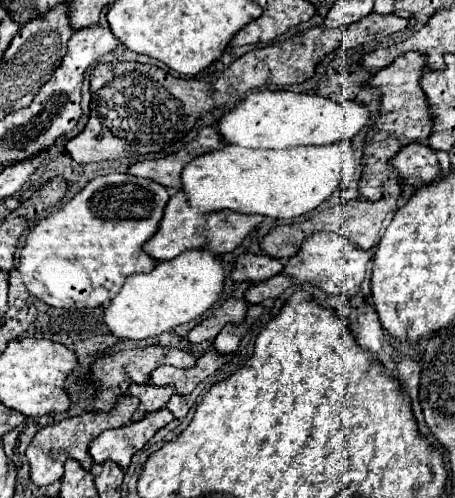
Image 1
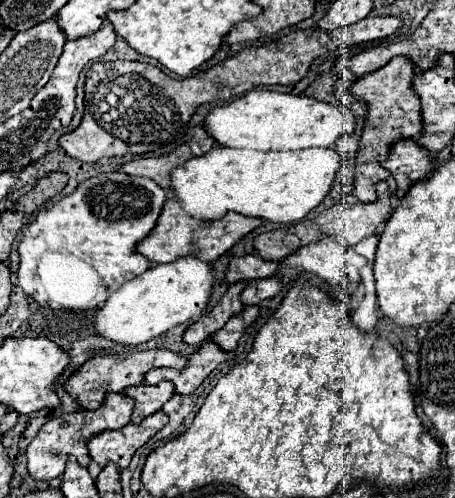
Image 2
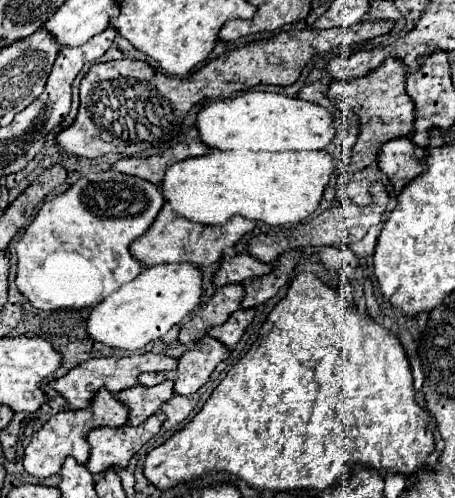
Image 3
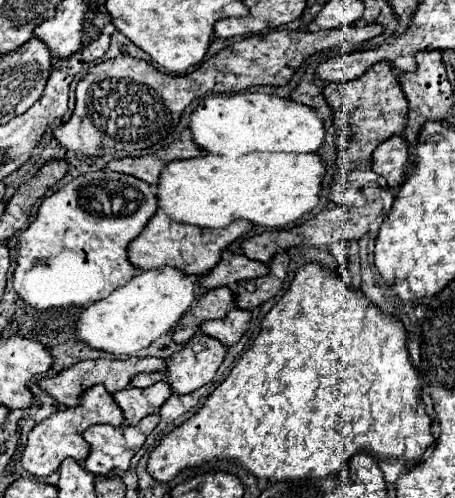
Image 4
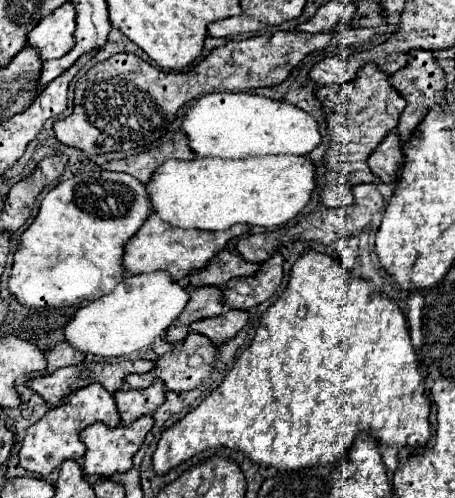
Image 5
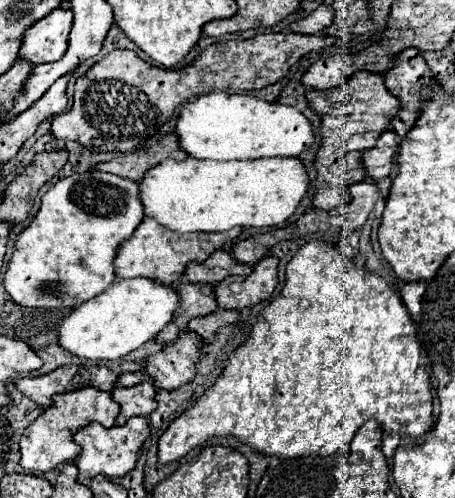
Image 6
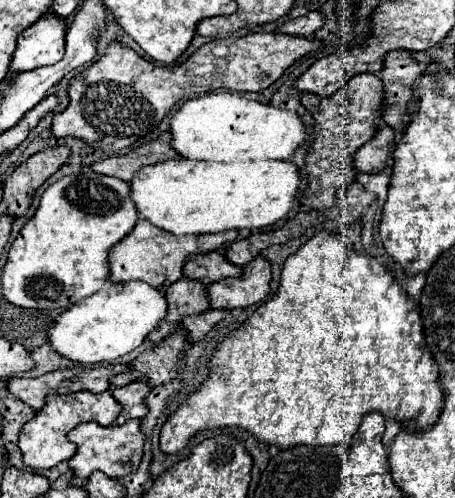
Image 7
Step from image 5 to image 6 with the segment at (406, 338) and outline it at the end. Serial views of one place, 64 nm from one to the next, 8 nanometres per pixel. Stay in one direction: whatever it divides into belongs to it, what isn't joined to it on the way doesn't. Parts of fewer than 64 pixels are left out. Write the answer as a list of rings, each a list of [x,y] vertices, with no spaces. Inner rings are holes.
[[[310,240],[286,264],[284,288],[280,290],[276,300],[272,300],[266,308],[260,310],[260,314],[256,316],[256,322],[252,324],[248,338],[234,352],[228,354],[224,370],[218,376],[218,380],[200,398],[196,398],[190,408],[186,408],[178,418],[174,418],[170,422],[170,426],[166,428],[166,432],[160,436],[158,462],[160,464],[174,462],[174,460],[182,458],[184,454],[188,454],[192,448],[206,444],[214,436],[236,436],[242,442],[250,444],[252,448],[256,448],[264,454],[274,454],[278,458],[298,458],[298,456],[310,456],[310,454],[330,456],[330,454],[336,454],[342,446],[350,445],[350,440],[354,438],[358,428],[370,418],[378,420],[382,424],[384,432],[388,432],[388,434],[398,434],[400,438],[420,438],[434,424],[432,384],[430,384],[430,374],[426,372],[426,364],[420,360],[420,350],[422,348],[418,344],[416,324],[414,324],[408,308],[404,306],[402,298],[394,292],[394,288],[382,276],[368,272],[364,266],[362,268],[356,266],[350,258],[346,258],[342,254],[342,250],[336,244],[328,244],[324,240]]]

